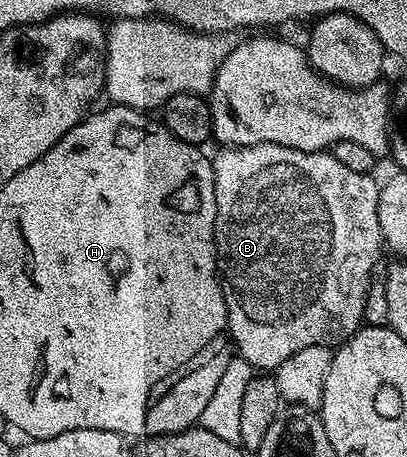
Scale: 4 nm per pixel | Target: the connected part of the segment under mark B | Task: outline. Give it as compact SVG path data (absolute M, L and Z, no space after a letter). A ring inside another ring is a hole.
M254 144L253 146L245 146L237 148L234 146L223 146L218 149L219 153L214 153L213 163L215 166L215 254L217 257L217 275L223 286L223 297L225 298L225 306L227 307L227 330L231 333L233 348L238 355L245 358L245 362L249 362L252 369L255 370L274 370L281 366L281 362L285 362L285 358L293 358L293 354L297 354L297 350L305 350L305 346L325 346L334 349L336 346L343 344L352 334L359 331L364 323L363 311L365 310L365 294L367 287L371 285L371 271L373 266L380 263L381 256L379 251L384 251L383 231L381 230L381 222L377 214L377 206L379 205L380 185L375 184L375 176L366 172L358 172L357 170L349 170L342 162L337 162L337 158L332 156L330 151L321 152L302 152L301 150L293 150L289 146L277 146L276 144Z

